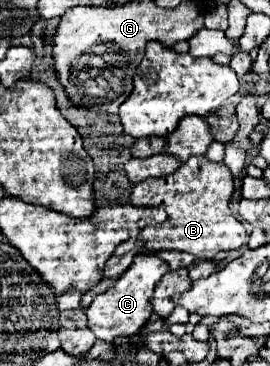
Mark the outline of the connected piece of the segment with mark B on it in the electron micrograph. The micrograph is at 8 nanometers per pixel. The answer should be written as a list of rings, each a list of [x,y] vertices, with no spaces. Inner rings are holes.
[[[205,156],[189,158],[181,170],[139,182],[129,202],[135,206],[161,206],[169,218],[161,224],[148,225],[141,230],[142,240],[127,240],[115,248],[115,256],[125,256],[135,248],[149,248],[152,251],[177,250],[211,260],[219,252],[239,250],[245,244],[245,226],[231,214],[229,198],[233,194],[233,174],[225,162],[211,162]],[[205,206],[205,210],[201,210]]]

